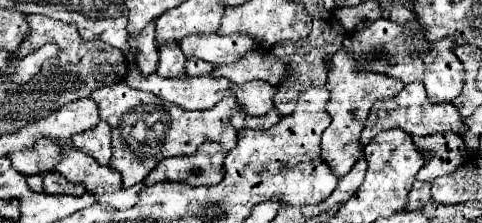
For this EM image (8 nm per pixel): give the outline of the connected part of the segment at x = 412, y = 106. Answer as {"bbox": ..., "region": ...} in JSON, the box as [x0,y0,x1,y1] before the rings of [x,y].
{"bbox":[360,82,466,146],"region":[[[412,82],[404,86],[404,90],[390,98],[390,100],[378,100],[366,121],[361,133],[360,143],[366,146],[376,134],[393,128],[401,128],[404,132],[412,136],[432,136],[432,134],[442,134],[442,132],[452,132],[452,134],[464,134],[466,124],[464,118],[458,114],[458,110],[452,104],[432,104],[426,96],[426,90],[420,82]]]}

